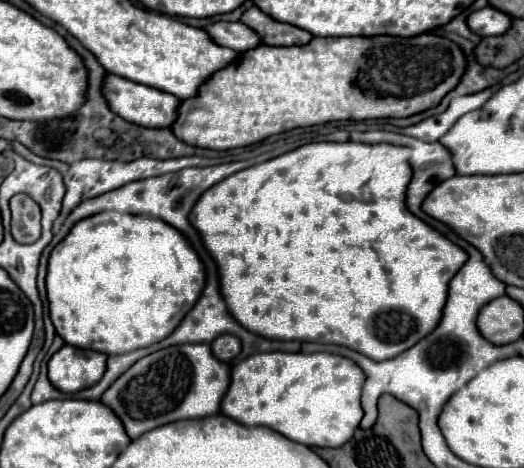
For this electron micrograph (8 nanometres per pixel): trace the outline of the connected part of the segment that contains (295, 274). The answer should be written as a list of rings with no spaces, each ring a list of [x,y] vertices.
[[[308,143],[294,151],[288,151],[280,157],[274,157],[270,161],[264,161],[260,165],[242,169],[224,181],[216,183],[212,189],[208,189],[200,201],[196,201],[190,221],[196,225],[196,229],[202,235],[202,241],[214,261],[220,269],[220,291],[224,293],[224,301],[228,301],[228,309],[232,309],[232,315],[236,315],[236,321],[240,321],[246,329],[252,329],[252,333],[260,333],[268,339],[300,339],[300,341],[320,341],[320,343],[336,343],[350,349],[356,349],[358,353],[374,359],[384,361],[400,355],[404,349],[410,349],[420,339],[424,339],[428,333],[432,333],[442,317],[444,301],[448,295],[448,283],[452,275],[460,271],[460,267],[466,261],[466,251],[458,245],[454,245],[450,239],[446,239],[440,231],[418,219],[414,213],[408,211],[406,205],[406,189],[408,181],[412,179],[412,169],[408,163],[410,149],[404,149],[400,145],[390,143]]]

